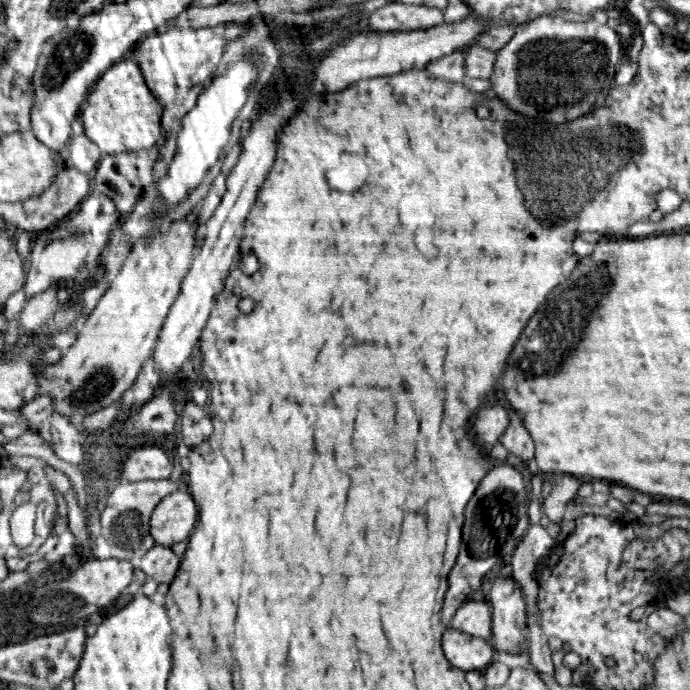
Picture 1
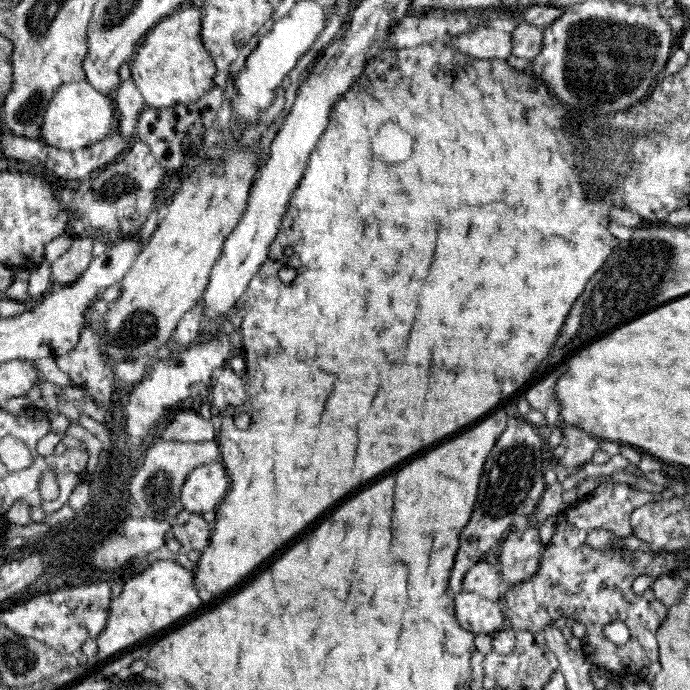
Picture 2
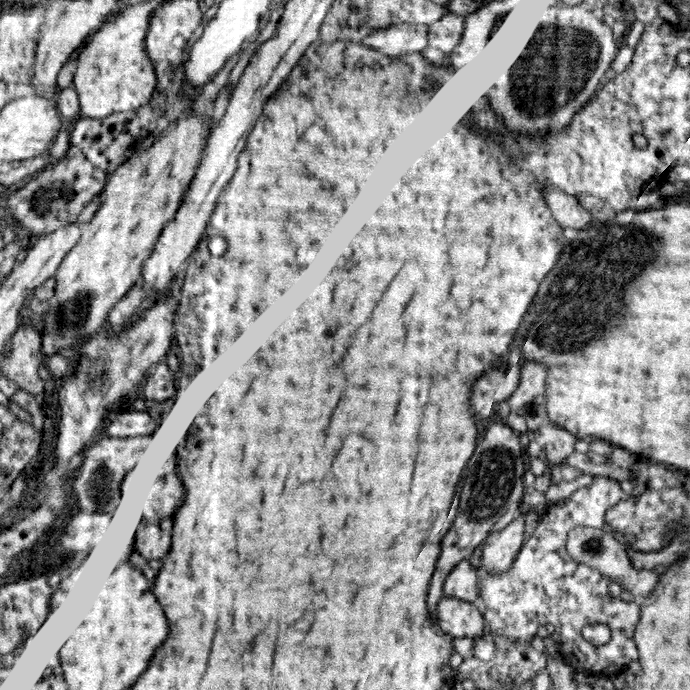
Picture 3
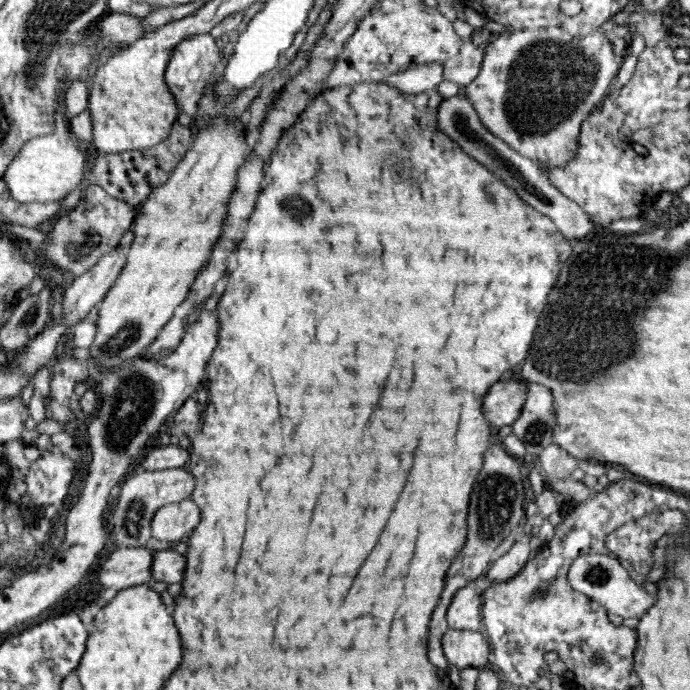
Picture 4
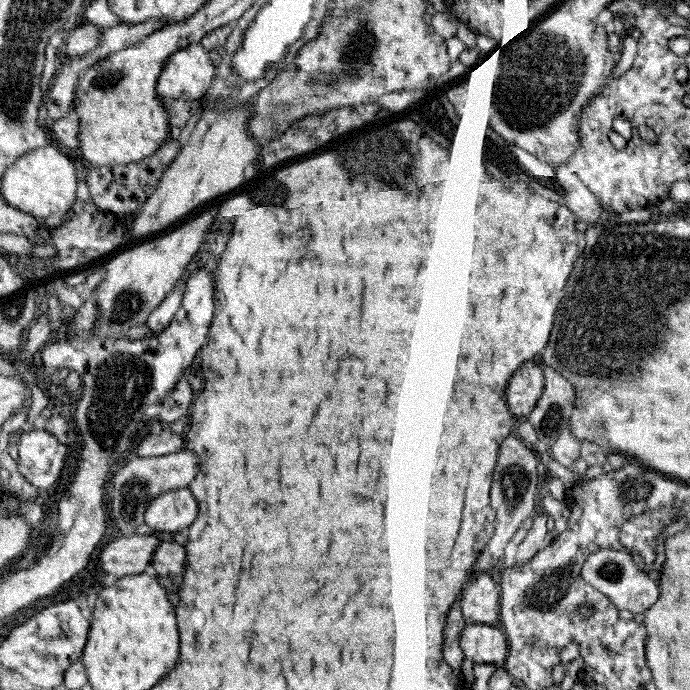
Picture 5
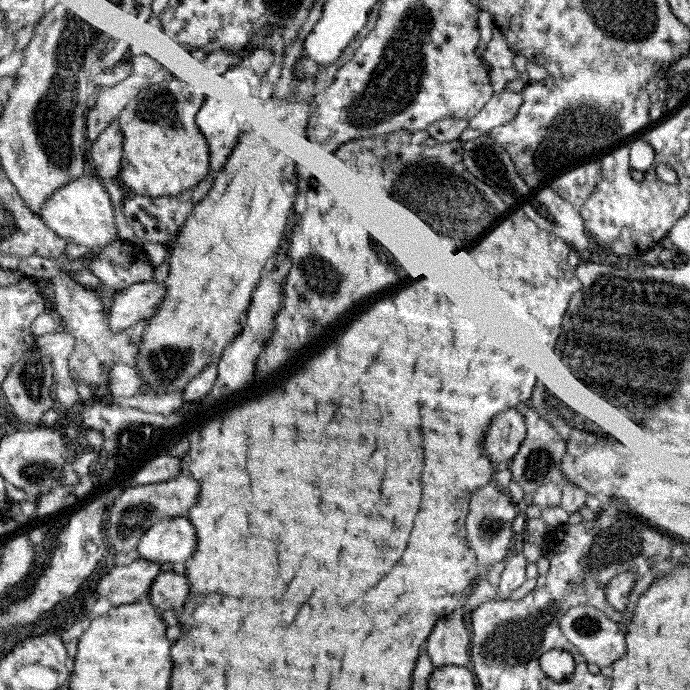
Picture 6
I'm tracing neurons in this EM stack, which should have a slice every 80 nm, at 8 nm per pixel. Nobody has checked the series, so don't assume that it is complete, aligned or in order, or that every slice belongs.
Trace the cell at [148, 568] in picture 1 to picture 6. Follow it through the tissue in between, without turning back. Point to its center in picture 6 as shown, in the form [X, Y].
[171, 590]

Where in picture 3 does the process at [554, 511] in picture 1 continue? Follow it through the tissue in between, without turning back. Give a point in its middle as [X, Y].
[559, 444]

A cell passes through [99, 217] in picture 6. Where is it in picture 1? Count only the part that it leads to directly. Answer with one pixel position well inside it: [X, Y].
[21, 167]

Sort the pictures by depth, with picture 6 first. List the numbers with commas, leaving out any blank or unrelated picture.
6, 5, 4, 3, 2, 1

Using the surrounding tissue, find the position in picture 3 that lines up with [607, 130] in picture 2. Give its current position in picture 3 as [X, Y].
[556, 133]

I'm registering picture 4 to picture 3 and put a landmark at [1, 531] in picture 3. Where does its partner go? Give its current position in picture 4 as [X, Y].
[33, 572]

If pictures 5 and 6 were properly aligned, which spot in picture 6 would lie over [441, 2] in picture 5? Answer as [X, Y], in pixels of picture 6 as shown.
[489, 31]

